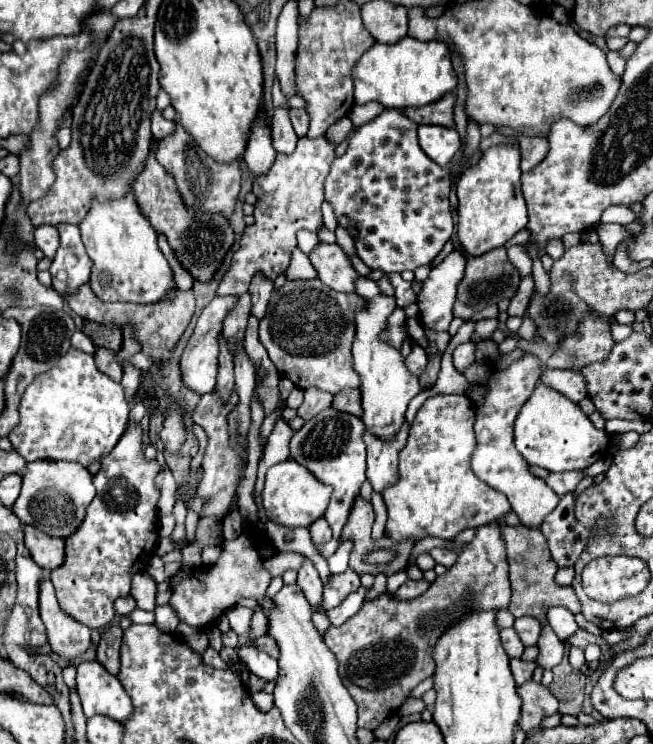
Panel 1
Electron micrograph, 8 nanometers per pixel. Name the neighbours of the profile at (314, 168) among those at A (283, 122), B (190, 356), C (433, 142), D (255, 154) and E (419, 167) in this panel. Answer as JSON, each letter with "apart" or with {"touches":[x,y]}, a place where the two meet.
{"A":{"touches":[293,151]},"B":{"touches":[226,295]},"C":"apart","D":{"touches":[268,168]},"E":{"touches":[326,178]}}

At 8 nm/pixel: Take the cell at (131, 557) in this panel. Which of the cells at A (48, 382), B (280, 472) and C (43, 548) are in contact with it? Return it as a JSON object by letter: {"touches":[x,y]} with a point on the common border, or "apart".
{"A":{"touches":[116,442]},"B":"apart","C":{"touches":[64,558]}}

